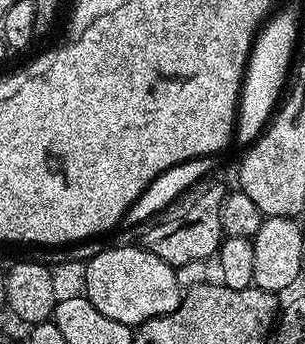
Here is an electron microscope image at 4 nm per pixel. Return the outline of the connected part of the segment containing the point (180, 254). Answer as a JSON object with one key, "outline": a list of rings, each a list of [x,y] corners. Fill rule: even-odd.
{"outline":[[[202,178],[158,215],[145,228],[147,231],[140,239],[141,246],[156,253],[160,261],[175,269],[183,269],[182,267],[188,266],[189,263],[198,263],[209,255],[210,258],[217,256],[218,246],[224,238],[220,225],[220,205],[224,201],[228,187],[216,178]]]}

